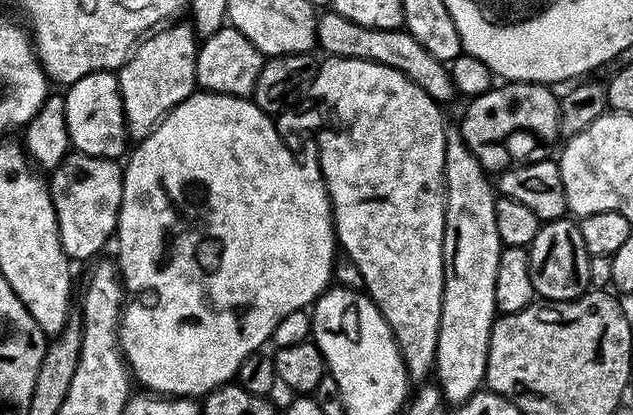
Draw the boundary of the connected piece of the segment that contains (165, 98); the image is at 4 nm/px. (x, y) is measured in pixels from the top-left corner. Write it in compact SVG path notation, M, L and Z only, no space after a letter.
M182 22L159 27L153 34L147 35L130 53L129 60L117 69L118 89L122 92L122 109L126 115L126 130L131 141L143 140L176 105L193 96L196 91L194 75L196 74L199 41L189 23L178 23Z

